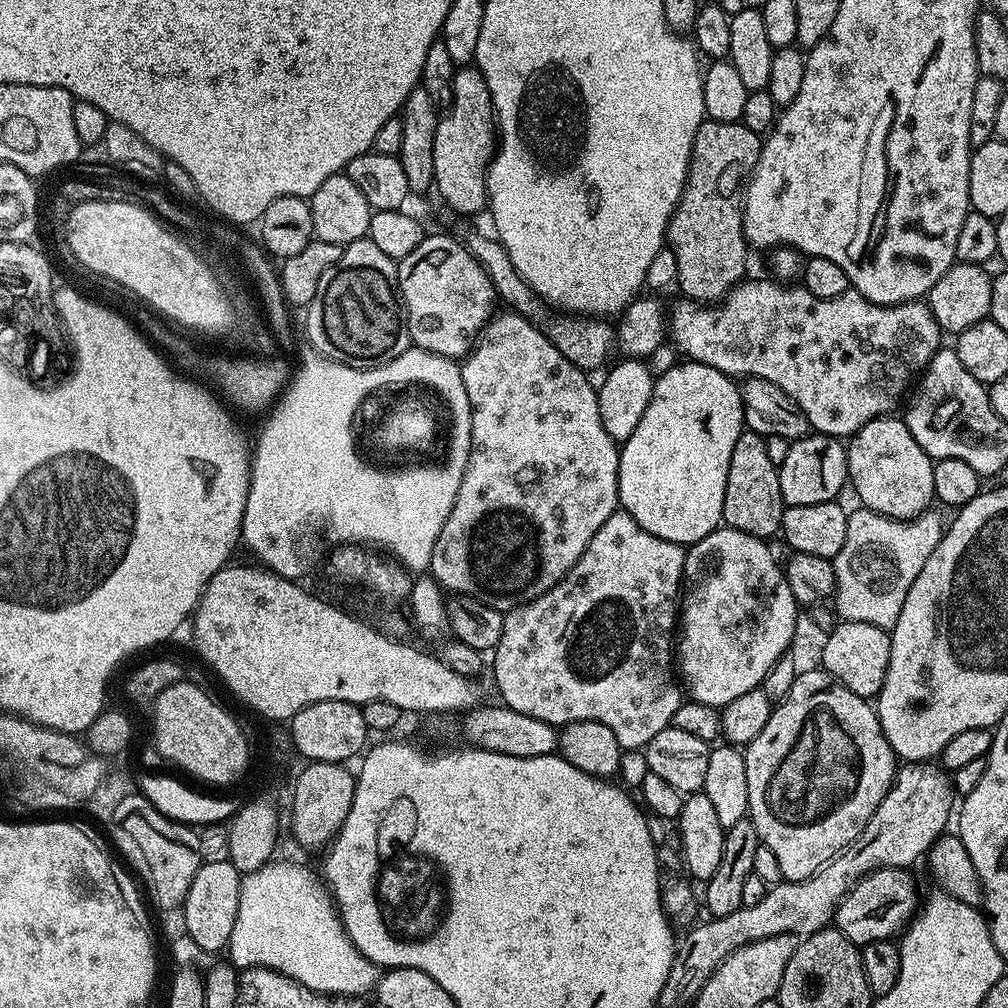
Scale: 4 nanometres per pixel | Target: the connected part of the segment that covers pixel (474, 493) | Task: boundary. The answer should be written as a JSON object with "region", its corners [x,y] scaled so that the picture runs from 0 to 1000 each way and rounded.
{"region":[[[513,312],[503,313],[493,313],[485,320],[478,336],[471,342],[469,348],[459,354],[457,361],[460,362],[457,365],[455,362],[454,365],[455,380],[456,377],[460,380],[458,393],[462,398],[463,408],[466,410],[468,445],[464,451],[462,466],[458,470],[458,478],[454,482],[454,490],[450,494],[450,502],[446,506],[446,514],[442,514],[442,518],[435,530],[435,538],[431,538],[427,561],[427,569],[439,584],[454,589],[475,589],[480,598],[497,605],[510,603],[514,599],[521,598],[522,593],[545,587],[577,551],[585,534],[597,522],[597,518],[601,518],[601,514],[605,514],[605,510],[613,507],[615,498],[613,490],[615,444],[601,431],[601,427],[597,423],[593,411],[592,386],[583,378],[584,370],[575,366],[569,359],[565,359],[564,355],[560,355],[550,340],[526,323],[526,320],[519,314]]]}

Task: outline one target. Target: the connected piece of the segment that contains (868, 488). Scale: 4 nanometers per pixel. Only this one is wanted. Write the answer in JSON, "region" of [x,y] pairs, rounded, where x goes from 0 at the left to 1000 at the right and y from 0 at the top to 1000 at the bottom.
{"region":[[[882,411],[859,419],[843,434],[839,443],[843,484],[849,487],[856,503],[886,516],[907,516],[924,505],[921,503],[927,500],[927,456],[907,438],[907,431],[903,431],[896,416]]]}

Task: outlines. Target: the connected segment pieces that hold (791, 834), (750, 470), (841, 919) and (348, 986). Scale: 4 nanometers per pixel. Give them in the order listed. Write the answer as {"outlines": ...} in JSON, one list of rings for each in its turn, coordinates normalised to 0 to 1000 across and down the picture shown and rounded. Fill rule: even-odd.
{"outlines":[[[[811,665],[811,667],[795,666],[791,670],[788,681],[784,681],[784,688],[779,694],[773,695],[767,701],[760,720],[756,720],[756,728],[745,734],[737,743],[740,756],[740,784],[744,784],[744,796],[742,797],[742,810],[748,815],[750,826],[754,828],[754,836],[764,839],[772,859],[776,862],[778,873],[799,873],[808,868],[813,861],[819,861],[827,850],[832,849],[853,830],[859,815],[871,804],[875,792],[885,783],[885,775],[889,773],[891,751],[886,746],[883,736],[873,719],[873,711],[870,710],[868,701],[858,691],[839,685],[839,681],[830,679],[822,667]]],[[[735,429],[732,438],[728,438],[728,450],[724,450],[724,470],[718,495],[717,519],[745,532],[763,534],[762,532],[774,528],[779,503],[772,461],[764,458],[761,436],[751,429]]],[[[872,861],[858,869],[842,883],[837,894],[830,899],[828,920],[850,938],[872,933],[885,933],[890,927],[896,926],[902,914],[910,908],[909,873],[905,867],[899,861]]],[[[278,852],[267,853],[239,872],[236,911],[232,911],[232,927],[228,927],[224,941],[225,951],[236,962],[260,959],[267,960],[269,964],[279,964],[313,984],[354,990],[368,985],[377,975],[378,961],[372,953],[357,944],[355,938],[351,938],[351,935],[345,930],[331,890],[322,874],[318,870],[317,874],[308,862],[301,861],[290,853]]]]}

